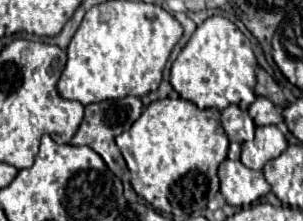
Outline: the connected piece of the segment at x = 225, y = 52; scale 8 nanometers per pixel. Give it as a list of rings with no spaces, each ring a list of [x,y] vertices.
[[[208,17],[196,27],[190,41],[172,63],[170,83],[182,99],[188,99],[202,109],[226,109],[228,105],[248,109],[250,103],[256,99],[256,67],[258,63],[250,39],[226,17]]]

